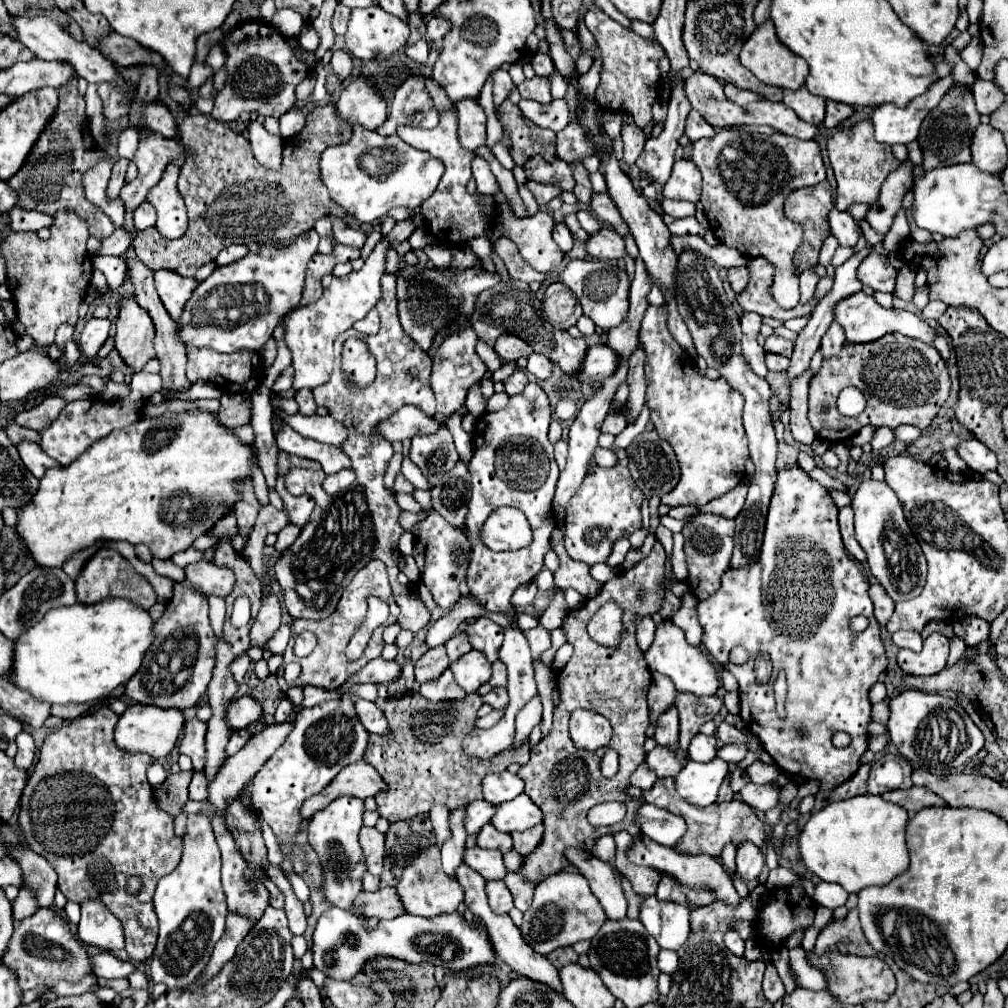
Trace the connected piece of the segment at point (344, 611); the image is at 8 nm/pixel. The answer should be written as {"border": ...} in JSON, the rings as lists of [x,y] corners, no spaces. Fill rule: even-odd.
{"border":[[[373,559],[373,561],[369,561],[363,569],[359,569],[359,571],[355,573],[355,577],[353,577],[351,583],[347,585],[343,597],[341,597],[341,601],[339,601],[339,605],[337,605],[337,609],[335,609],[335,613],[333,613],[331,617],[327,617],[327,619],[323,619],[323,621],[295,621],[295,623],[291,625],[291,639],[289,639],[289,647],[287,647],[285,655],[283,655],[283,665],[291,663],[291,661],[297,661],[297,663],[301,665],[301,675],[295,679],[295,685],[311,683],[311,685],[315,685],[315,687],[329,689],[329,691],[339,689],[339,687],[347,681],[347,677],[351,677],[351,675],[357,673],[363,665],[367,665],[371,659],[375,659],[375,657],[381,655],[383,645],[385,645],[383,639],[381,639],[381,633],[383,633],[385,627],[389,627],[391,623],[397,621],[397,615],[399,615],[399,607],[397,607],[397,603],[395,603],[395,599],[393,599],[391,585],[389,585],[389,581],[387,581],[387,569],[385,569],[383,561]],[[371,595],[383,599],[383,601],[391,607],[391,617],[385,621],[385,625],[381,625],[381,627],[375,629],[375,633],[373,633],[373,637],[371,637],[371,641],[369,641],[369,645],[367,645],[367,649],[365,649],[365,655],[363,655],[359,661],[349,663],[349,661],[345,659],[345,647],[347,647],[347,643],[351,641],[353,633],[355,633],[355,631],[359,629],[359,625],[363,623],[365,613],[367,613],[367,599],[369,599]],[[305,629],[311,631],[311,633],[315,633],[315,637],[317,637],[317,647],[313,649],[311,655],[299,659],[299,657],[295,657],[295,653],[293,653],[293,641],[295,641],[295,637],[297,637],[301,631],[305,631]]]}

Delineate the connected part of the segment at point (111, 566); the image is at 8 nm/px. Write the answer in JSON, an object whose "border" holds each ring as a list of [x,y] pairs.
{"border":[[[99,549],[85,563],[79,577],[75,579],[75,591],[77,591],[77,599],[81,603],[97,603],[99,599],[105,599],[105,597],[127,597],[133,603],[141,605],[143,609],[149,609],[151,605],[157,603],[157,595],[155,595],[155,589],[151,587],[151,583],[143,575],[139,575],[121,553],[117,553],[113,549]]]}

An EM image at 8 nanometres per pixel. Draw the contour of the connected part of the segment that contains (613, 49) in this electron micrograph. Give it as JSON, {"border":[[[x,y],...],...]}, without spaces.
{"border":[[[589,7],[585,13],[585,25],[597,39],[597,45],[603,53],[603,69],[601,81],[595,91],[595,103],[601,109],[623,109],[633,115],[633,121],[639,127],[645,127],[651,117],[651,103],[659,97],[659,59],[663,55],[663,47],[659,43],[651,43],[641,35],[621,27],[609,15],[605,15],[599,7]]]}

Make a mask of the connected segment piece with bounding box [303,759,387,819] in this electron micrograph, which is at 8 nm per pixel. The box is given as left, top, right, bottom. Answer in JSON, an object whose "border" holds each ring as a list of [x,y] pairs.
{"border":[[[361,759],[341,769],[341,773],[323,789],[323,793],[309,797],[303,805],[303,817],[305,819],[313,817],[317,811],[325,809],[337,797],[351,795],[357,799],[367,799],[367,797],[375,797],[385,789],[387,783],[383,781],[383,777],[367,761]]]}

